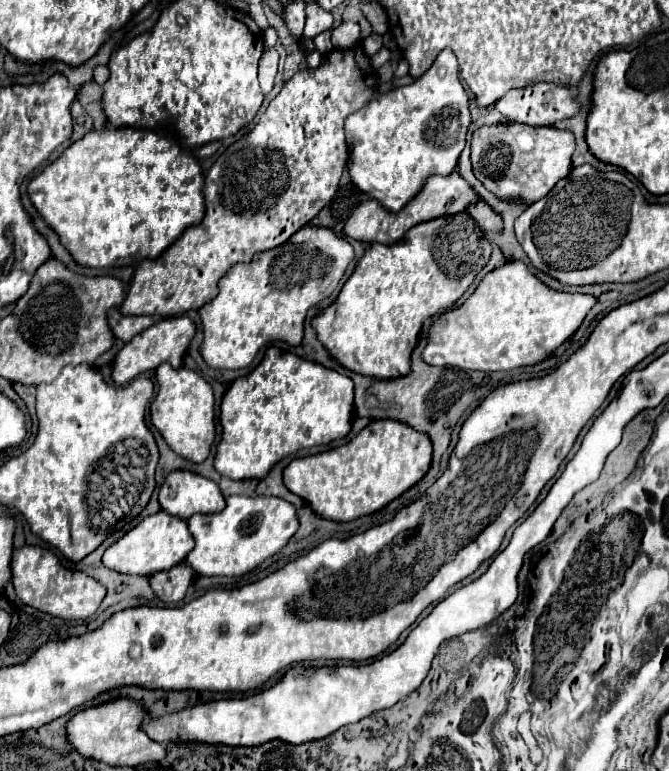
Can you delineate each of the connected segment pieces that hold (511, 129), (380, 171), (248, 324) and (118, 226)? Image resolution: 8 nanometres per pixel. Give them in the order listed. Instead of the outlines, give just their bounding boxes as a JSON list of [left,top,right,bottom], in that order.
[[472,124,574,202],[346,50,470,212],[200,224,354,370],[28,126,206,268]]

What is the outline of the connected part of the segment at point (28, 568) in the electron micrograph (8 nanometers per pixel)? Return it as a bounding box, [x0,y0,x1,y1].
[12,546,106,620]

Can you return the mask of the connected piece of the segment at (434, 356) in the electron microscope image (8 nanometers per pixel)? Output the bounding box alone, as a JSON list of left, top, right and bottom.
[424,262,596,370]

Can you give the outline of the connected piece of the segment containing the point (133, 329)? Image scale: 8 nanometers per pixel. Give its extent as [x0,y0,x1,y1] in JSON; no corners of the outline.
[108,310,154,340]

